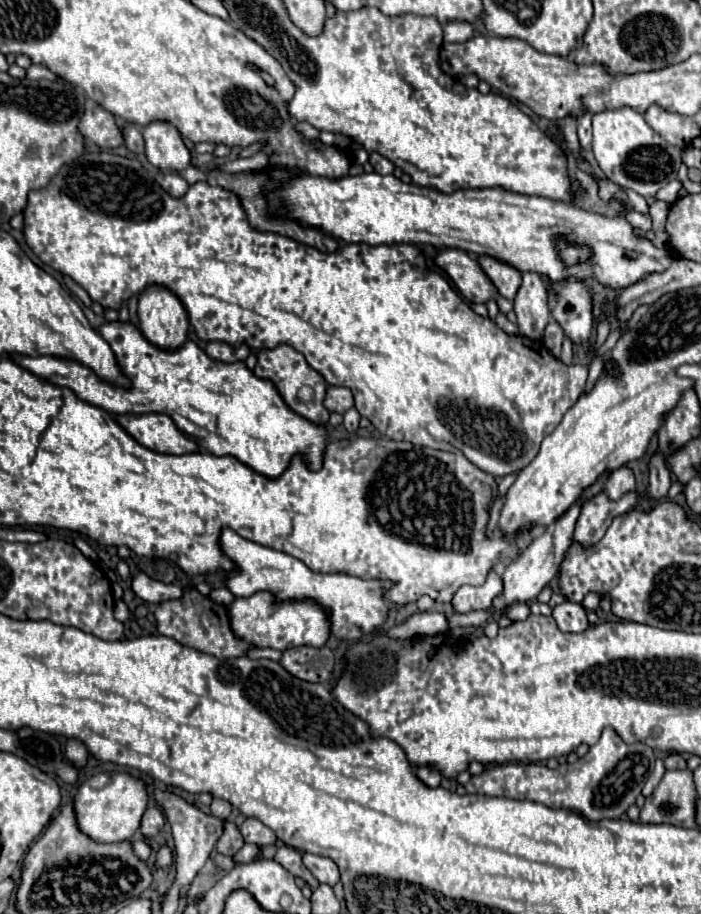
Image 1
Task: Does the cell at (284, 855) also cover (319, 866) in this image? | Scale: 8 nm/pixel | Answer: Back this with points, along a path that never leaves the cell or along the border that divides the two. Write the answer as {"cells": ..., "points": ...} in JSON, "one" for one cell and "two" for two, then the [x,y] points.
{"cells":"two","points":[[303,854],[304,865],[321,884]]}

